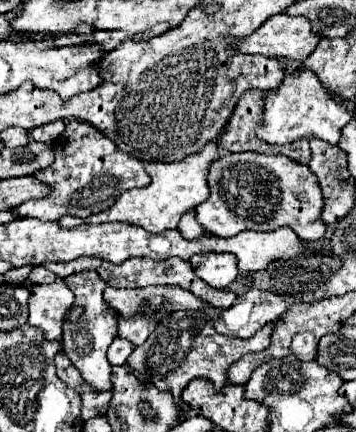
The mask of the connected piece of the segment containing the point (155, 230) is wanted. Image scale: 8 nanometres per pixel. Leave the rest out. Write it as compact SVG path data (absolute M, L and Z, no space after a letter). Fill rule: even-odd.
M207 144L199 154L187 156L183 162L147 162L145 170L151 176L151 184L147 188L135 188L125 194L109 208L99 214L93 214L89 218L73 218L73 216L63 216L59 220L61 226L65 228L77 228L81 224L103 224L103 222L129 222L133 226L141 226L143 230L149 230L151 234L159 234L161 230L175 230L181 216L185 212L195 210L205 198L209 198L209 186L205 180L205 172L209 164L219 156L219 146L217 144Z

